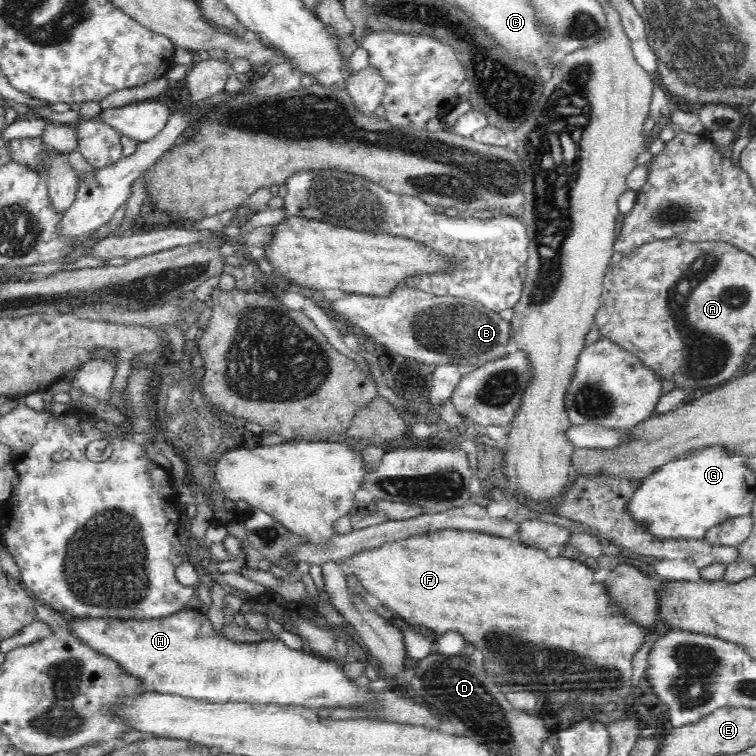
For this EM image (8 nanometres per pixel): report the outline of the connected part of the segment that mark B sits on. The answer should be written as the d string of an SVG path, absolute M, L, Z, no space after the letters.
M414 287L398 288L392 296L355 295L348 293L343 298L332 301L332 310L352 326L362 329L366 336L372 338L380 349L417 360L422 364L460 366L470 364L481 367L484 364L508 356L508 342L510 342L510 324L500 317L499 313L488 310L475 300L456 298L456 296L434 296Z

